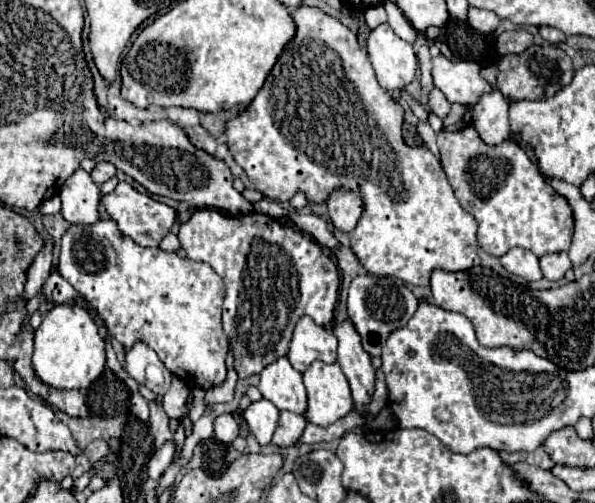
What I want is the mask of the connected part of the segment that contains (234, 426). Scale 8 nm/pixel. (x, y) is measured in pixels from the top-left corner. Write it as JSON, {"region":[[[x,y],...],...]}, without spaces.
{"region":[[[220,415],[214,421],[214,435],[218,441],[230,445],[238,437],[238,423],[232,415]]]}

